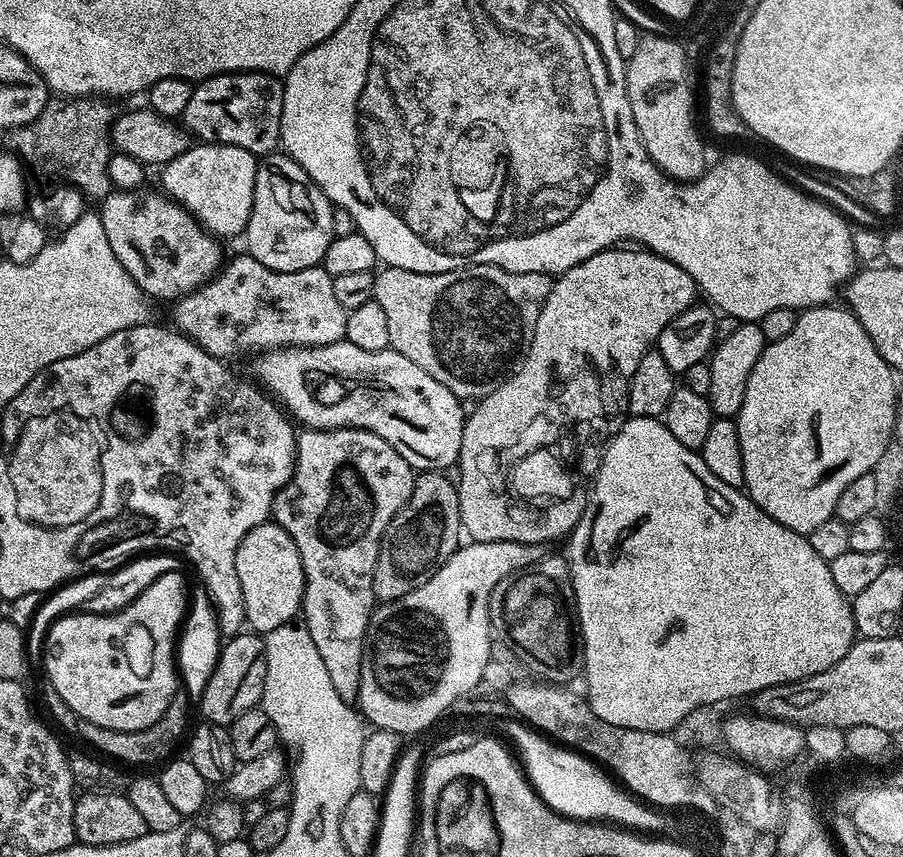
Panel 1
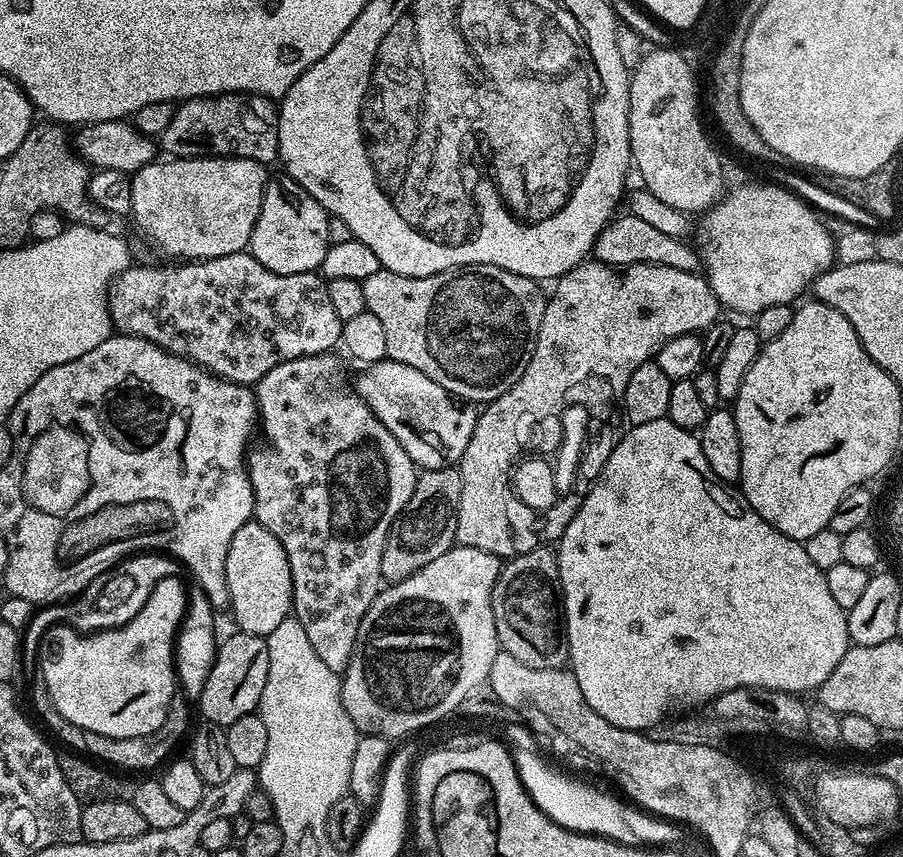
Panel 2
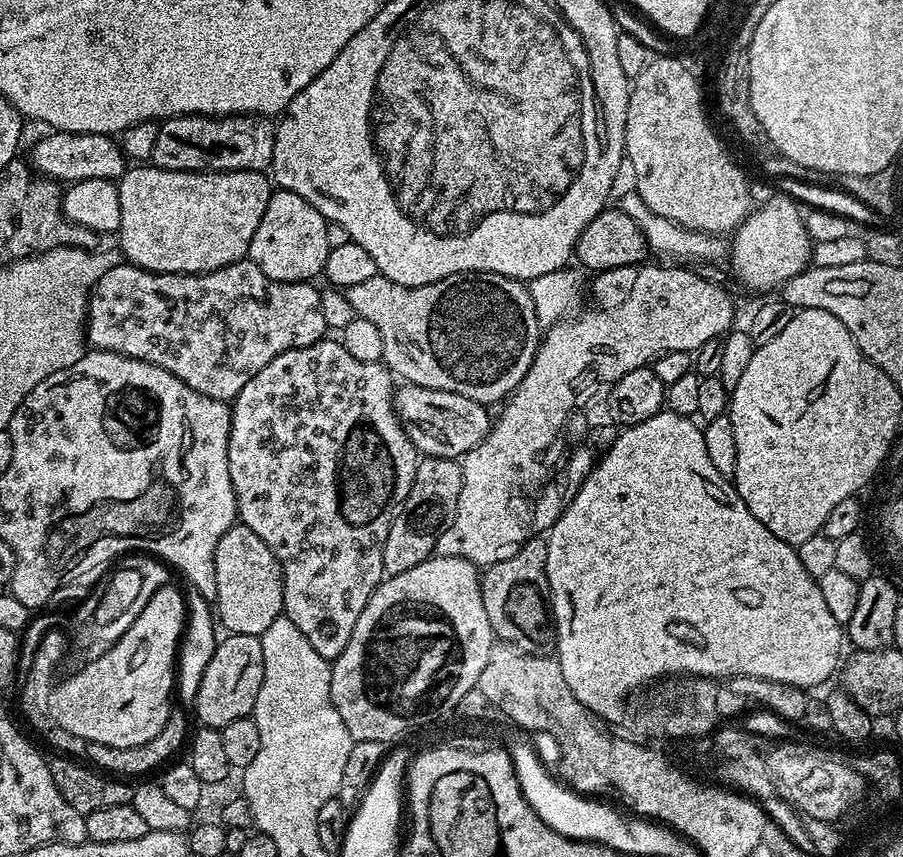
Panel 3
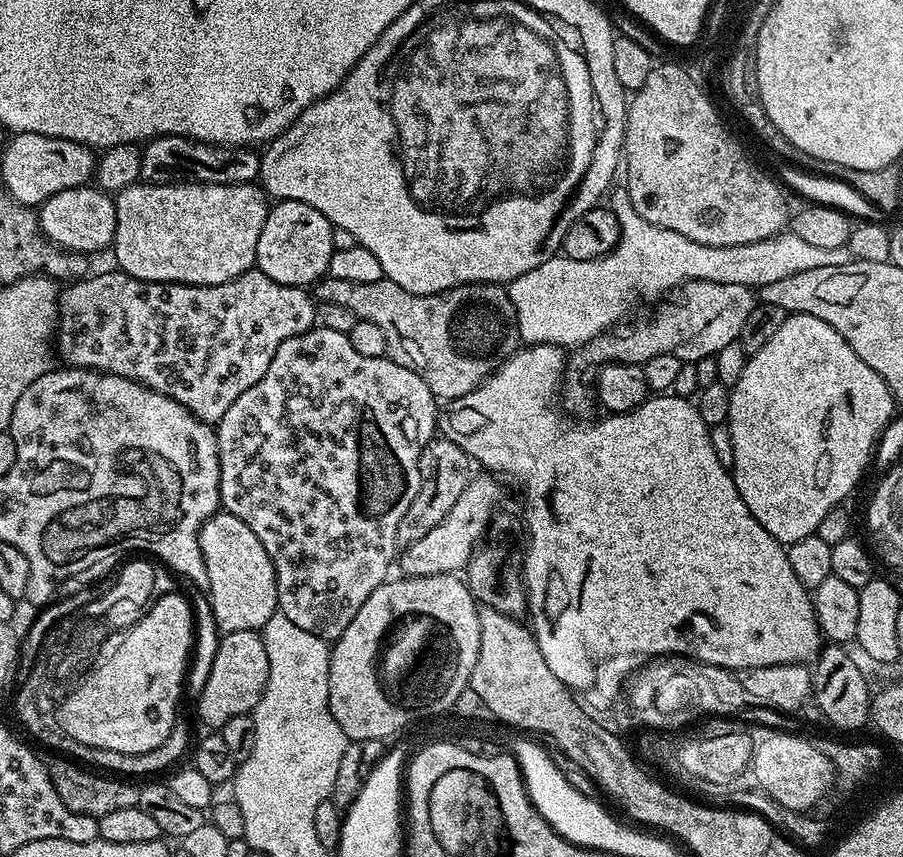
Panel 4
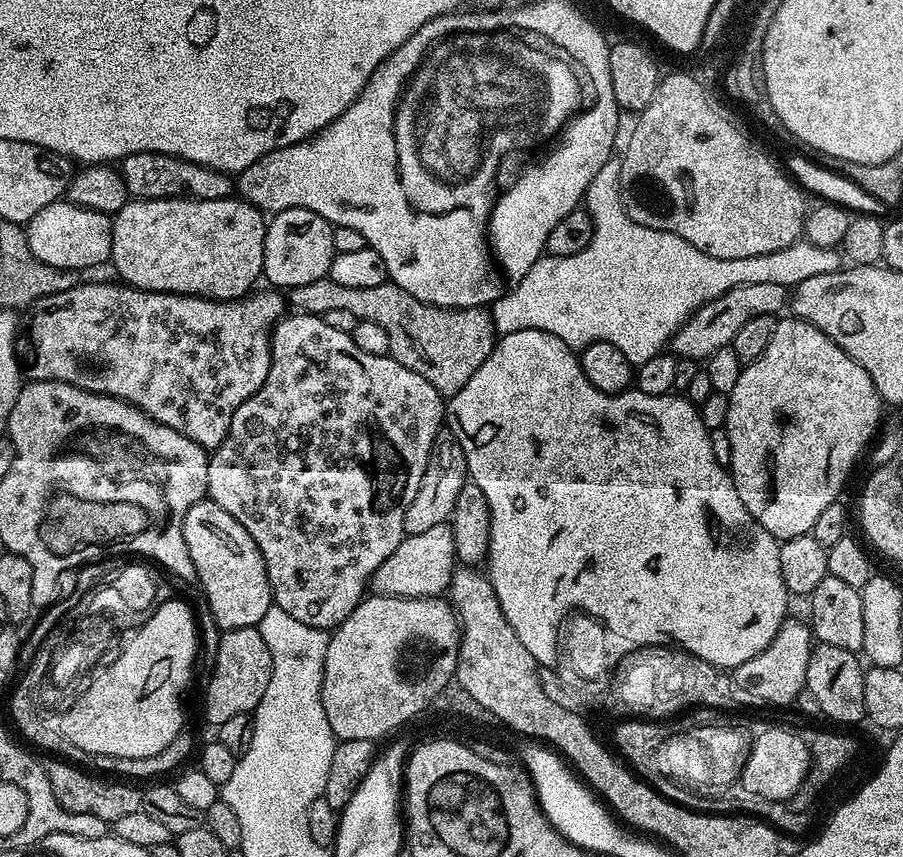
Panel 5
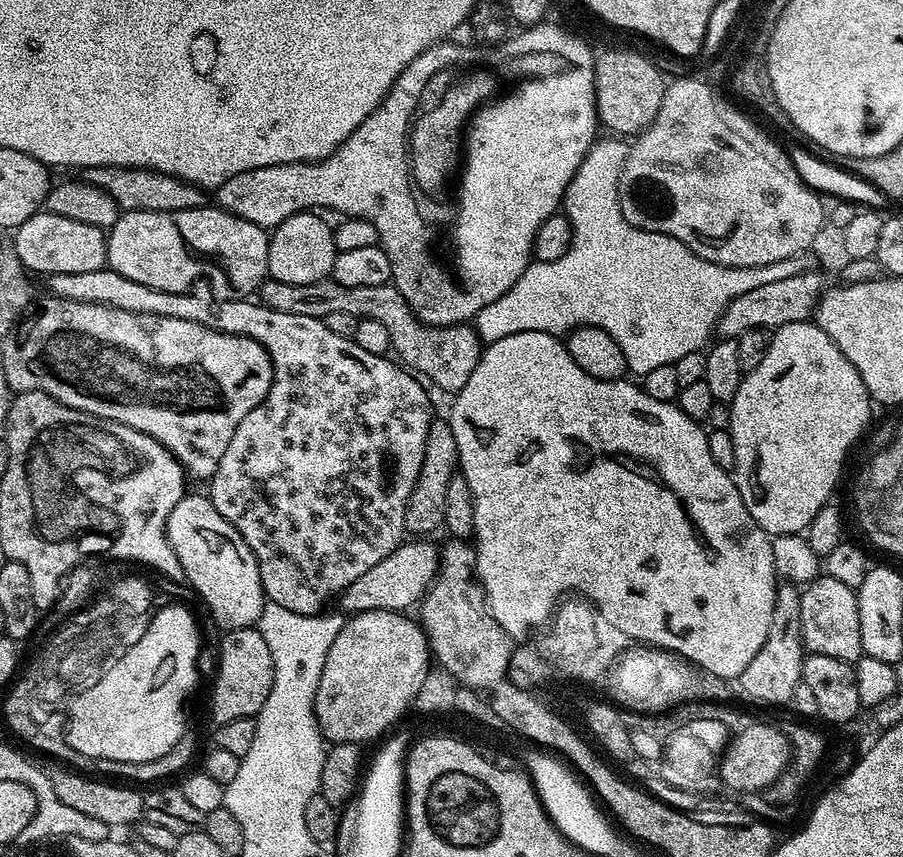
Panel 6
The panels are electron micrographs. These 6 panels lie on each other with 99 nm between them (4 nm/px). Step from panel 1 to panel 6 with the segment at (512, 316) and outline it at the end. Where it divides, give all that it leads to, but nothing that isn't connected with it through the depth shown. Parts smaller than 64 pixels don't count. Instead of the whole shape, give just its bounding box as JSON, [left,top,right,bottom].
[261,278,482,394]

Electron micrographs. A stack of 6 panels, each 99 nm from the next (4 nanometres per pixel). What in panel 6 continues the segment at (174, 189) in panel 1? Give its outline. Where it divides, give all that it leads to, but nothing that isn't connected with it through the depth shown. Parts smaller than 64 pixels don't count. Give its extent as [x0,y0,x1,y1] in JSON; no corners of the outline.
[107,206,269,301]

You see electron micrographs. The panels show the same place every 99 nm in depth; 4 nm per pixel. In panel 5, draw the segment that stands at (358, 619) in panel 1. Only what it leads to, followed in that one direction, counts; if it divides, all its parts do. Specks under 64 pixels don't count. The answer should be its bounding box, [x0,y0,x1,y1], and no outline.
[207,314,446,630]

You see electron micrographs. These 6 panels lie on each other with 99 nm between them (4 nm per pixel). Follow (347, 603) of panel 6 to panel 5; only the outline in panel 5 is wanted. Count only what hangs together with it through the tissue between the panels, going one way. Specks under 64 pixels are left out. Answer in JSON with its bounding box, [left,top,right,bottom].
[370,523,458,596]

